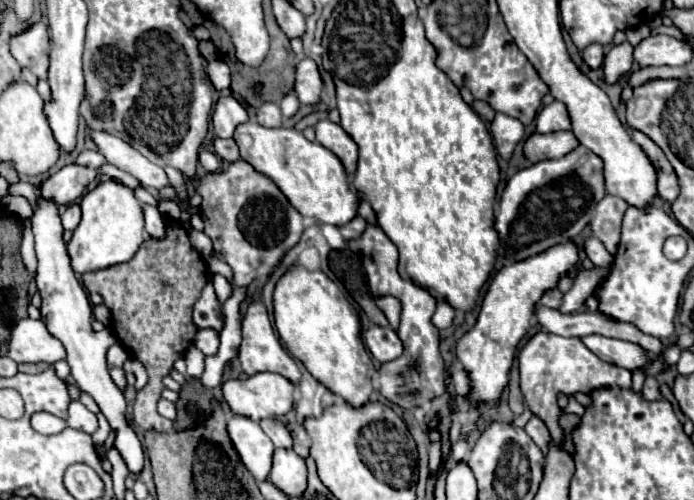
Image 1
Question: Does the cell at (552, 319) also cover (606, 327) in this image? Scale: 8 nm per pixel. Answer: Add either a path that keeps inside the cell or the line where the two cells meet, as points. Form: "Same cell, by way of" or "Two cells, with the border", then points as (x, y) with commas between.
Same cell, by way of (592, 320)

